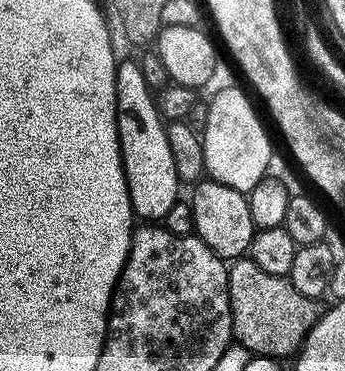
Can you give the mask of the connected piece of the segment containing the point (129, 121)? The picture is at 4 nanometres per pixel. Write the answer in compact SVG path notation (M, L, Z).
M119 63L116 78L116 98L118 99L118 137L122 147L122 165L126 171L126 181L130 191L130 201L134 207L134 215L142 222L162 222L165 216L174 212L178 204L178 160L174 157L174 144L166 133L167 121L163 119L158 108L155 93L141 63Z

